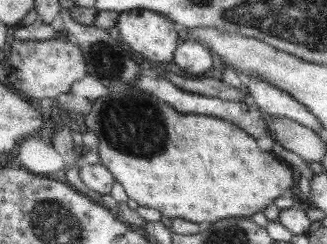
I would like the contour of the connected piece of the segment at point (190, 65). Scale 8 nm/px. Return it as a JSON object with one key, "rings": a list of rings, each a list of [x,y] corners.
{"rings":[[[184,37],[174,54],[173,64],[191,74],[203,74],[211,68],[211,56],[202,44]]]}

